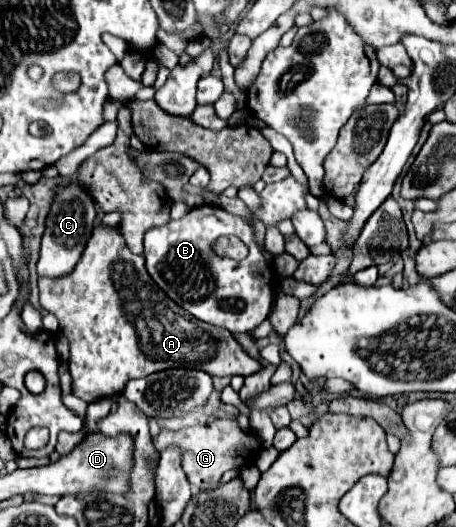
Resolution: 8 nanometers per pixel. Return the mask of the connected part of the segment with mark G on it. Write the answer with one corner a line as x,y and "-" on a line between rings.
215,419
209,425
187,427
179,431
161,429
161,433
153,439
153,443
159,451
163,451
169,445
177,445
181,449
181,467
189,483
197,485
199,489
211,489
217,485
217,479
221,479
225,471
253,463
261,447
259,439
251,431
239,429
235,419

